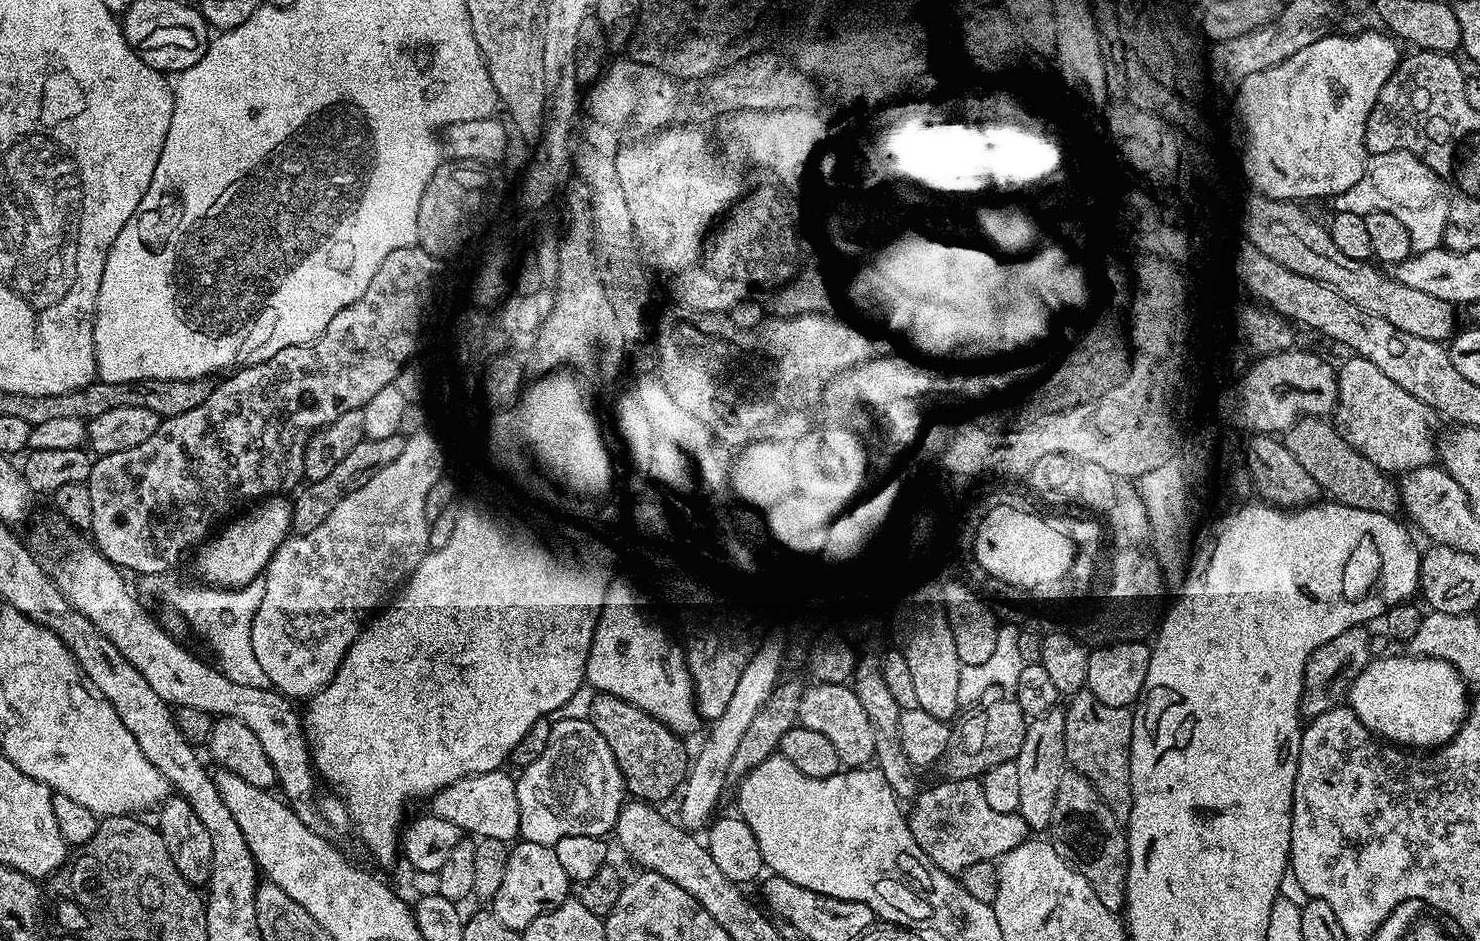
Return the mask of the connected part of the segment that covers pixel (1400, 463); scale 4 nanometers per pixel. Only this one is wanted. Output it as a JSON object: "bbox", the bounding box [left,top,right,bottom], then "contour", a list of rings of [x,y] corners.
{"bbox":[1340,354,1438,474],"contour":[[[1355,354],[1349,355],[1349,360],[1340,368],[1340,392],[1344,399],[1348,400],[1348,432],[1346,431],[1346,439],[1353,448],[1357,448],[1366,459],[1374,462],[1374,466],[1378,466],[1385,474],[1396,474],[1392,472],[1400,472],[1399,474],[1407,474],[1414,471],[1415,468],[1426,468],[1435,465],[1438,460],[1438,452],[1436,456],[1436,420],[1438,416],[1433,409],[1427,404],[1423,404],[1418,398],[1414,398],[1414,394],[1410,394],[1391,378],[1386,378],[1386,374],[1382,374],[1382,370],[1378,370],[1378,366],[1374,366],[1374,362],[1370,362],[1366,358]]]}

